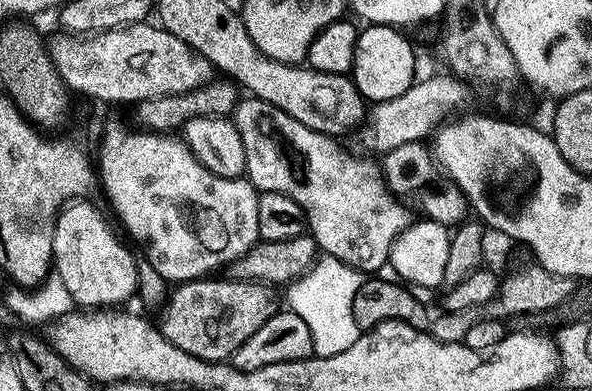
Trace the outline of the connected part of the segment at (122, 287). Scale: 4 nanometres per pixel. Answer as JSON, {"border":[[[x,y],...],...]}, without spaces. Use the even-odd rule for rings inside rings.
{"border":[[[78,199],[69,202],[58,214],[57,222],[53,231],[53,262],[52,267],[77,306],[84,307],[87,301],[98,301],[100,305],[114,305],[110,303],[120,303],[137,292],[136,275],[137,266],[135,264],[134,253],[129,250],[114,235],[107,221],[101,213],[90,204],[89,200]]]}

